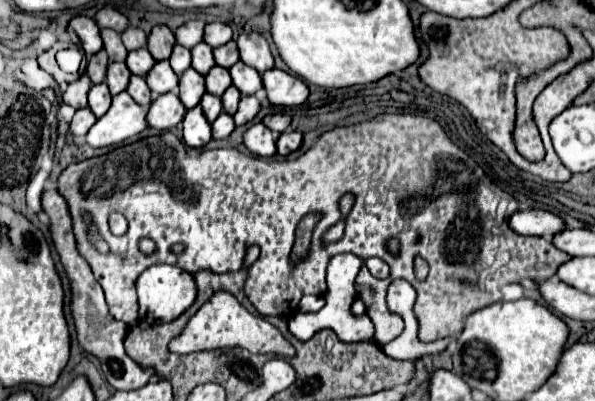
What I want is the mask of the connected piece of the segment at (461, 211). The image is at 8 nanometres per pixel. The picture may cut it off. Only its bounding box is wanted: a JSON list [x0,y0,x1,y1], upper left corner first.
[58,114,572,344]

